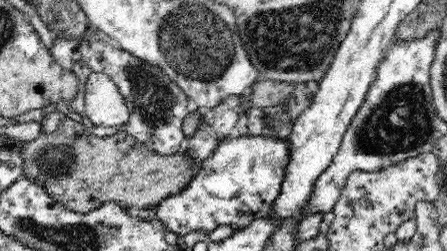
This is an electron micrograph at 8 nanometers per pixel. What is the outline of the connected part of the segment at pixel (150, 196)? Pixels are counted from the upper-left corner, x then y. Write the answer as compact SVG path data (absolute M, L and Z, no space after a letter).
M61 115L62 121L51 132L41 132L34 140L25 142L21 147L24 176L41 184L47 194L65 208L86 214L105 202L119 202L128 211L136 212L157 205L162 199L177 195L183 191L193 177L197 176L202 165L192 161L185 153L159 155L143 147L127 132L118 132L112 136L99 137L84 128L82 122L73 121Z

